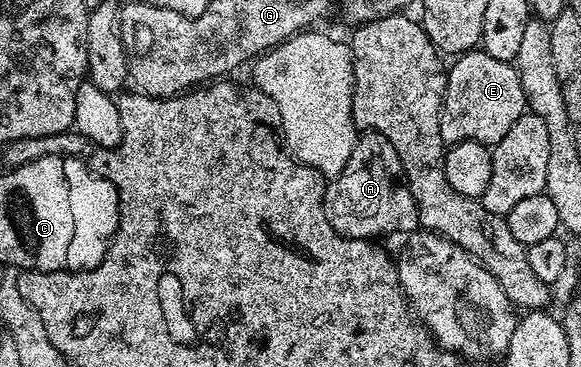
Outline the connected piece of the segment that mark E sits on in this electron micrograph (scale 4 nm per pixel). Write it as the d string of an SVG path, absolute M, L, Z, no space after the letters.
M472 49L456 58L447 71L447 88L441 109L441 141L456 143L500 143L528 110L521 77L511 63L497 61L482 49Z

